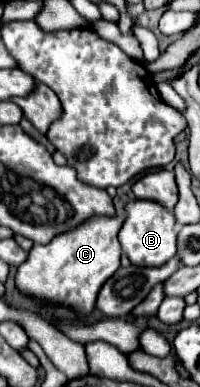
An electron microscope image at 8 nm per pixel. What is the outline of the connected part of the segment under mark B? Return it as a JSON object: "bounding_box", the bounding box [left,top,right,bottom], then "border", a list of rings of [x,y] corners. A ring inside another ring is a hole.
{"bounding_box":[120,200,176,266],"border":[[[134,200],[126,204],[126,222],[120,228],[120,246],[128,260],[138,266],[162,266],[176,254],[176,220],[172,212],[152,200]]]}

